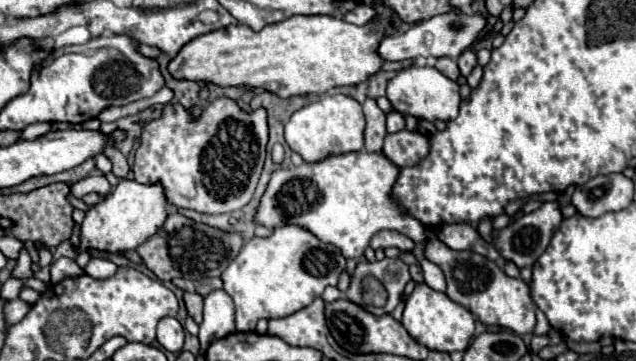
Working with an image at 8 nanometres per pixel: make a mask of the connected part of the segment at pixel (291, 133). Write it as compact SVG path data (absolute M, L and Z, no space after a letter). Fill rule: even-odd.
M323 95L315 103L297 109L285 125L287 145L299 153L307 163L315 163L335 153L349 153L363 149L365 117L361 105L347 95Z

